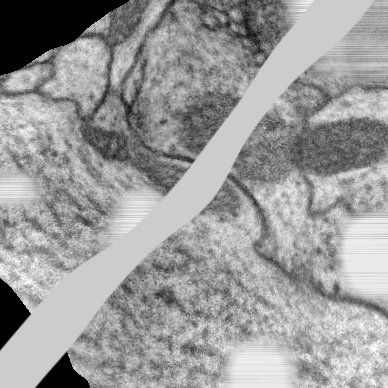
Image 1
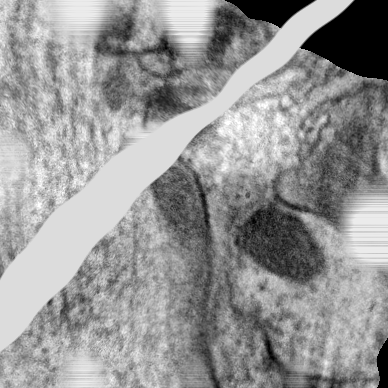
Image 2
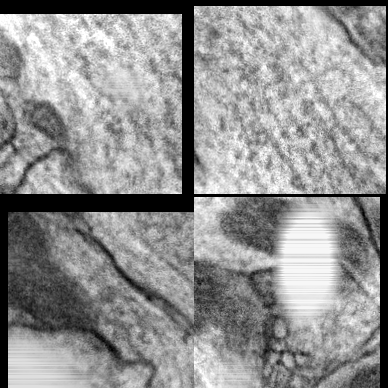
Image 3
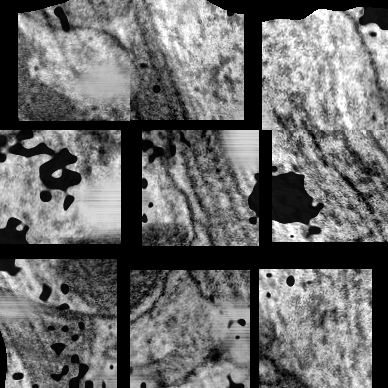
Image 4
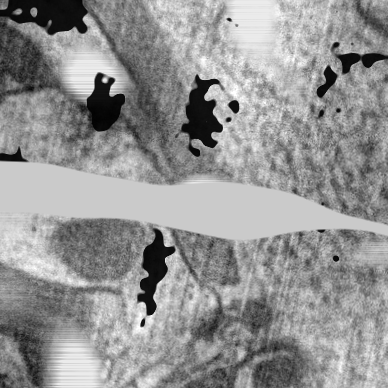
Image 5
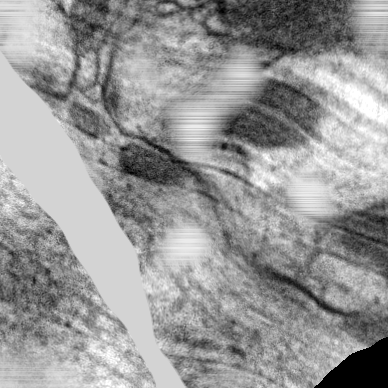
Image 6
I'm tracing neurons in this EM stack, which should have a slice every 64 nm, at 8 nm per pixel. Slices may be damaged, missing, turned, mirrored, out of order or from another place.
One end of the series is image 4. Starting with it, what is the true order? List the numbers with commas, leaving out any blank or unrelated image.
4, 5, 2, 6, 3, 1

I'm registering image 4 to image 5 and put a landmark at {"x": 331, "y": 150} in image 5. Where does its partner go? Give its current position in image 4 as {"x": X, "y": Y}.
{"x": 374, "y": 209}

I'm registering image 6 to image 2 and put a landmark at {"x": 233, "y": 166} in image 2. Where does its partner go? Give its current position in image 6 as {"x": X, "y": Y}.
{"x": 156, "y": 105}

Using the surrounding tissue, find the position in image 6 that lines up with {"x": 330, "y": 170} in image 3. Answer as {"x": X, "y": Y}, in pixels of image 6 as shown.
{"x": 27, "y": 284}

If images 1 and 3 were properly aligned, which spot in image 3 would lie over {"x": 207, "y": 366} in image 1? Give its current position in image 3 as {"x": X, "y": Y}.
{"x": 298, "y": 104}

